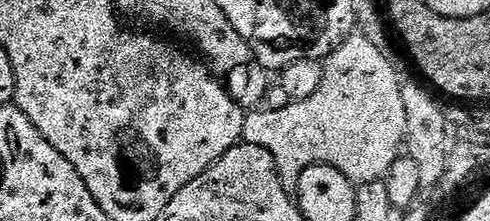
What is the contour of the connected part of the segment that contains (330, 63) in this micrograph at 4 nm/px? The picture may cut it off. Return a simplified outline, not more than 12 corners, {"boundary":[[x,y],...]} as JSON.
{"boundary":[[353,36],[310,100],[244,115],[289,192],[311,166],[379,182],[406,146],[400,77]]}

